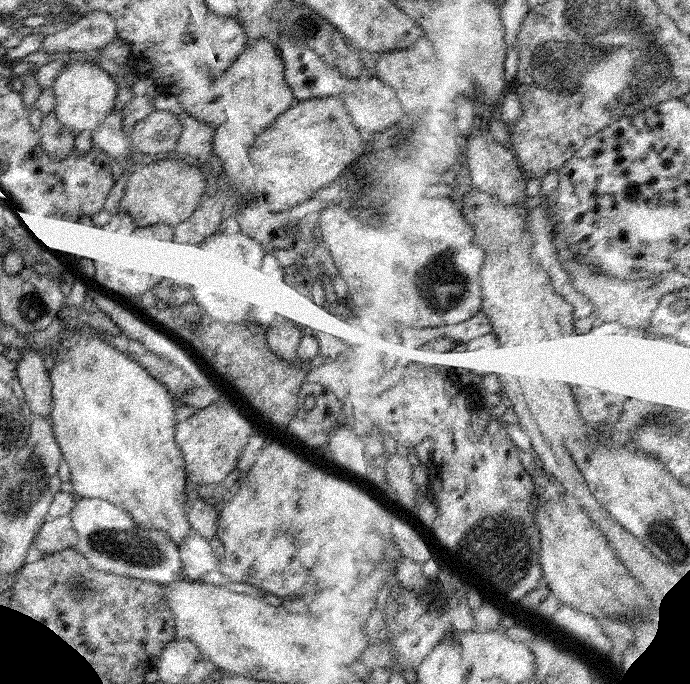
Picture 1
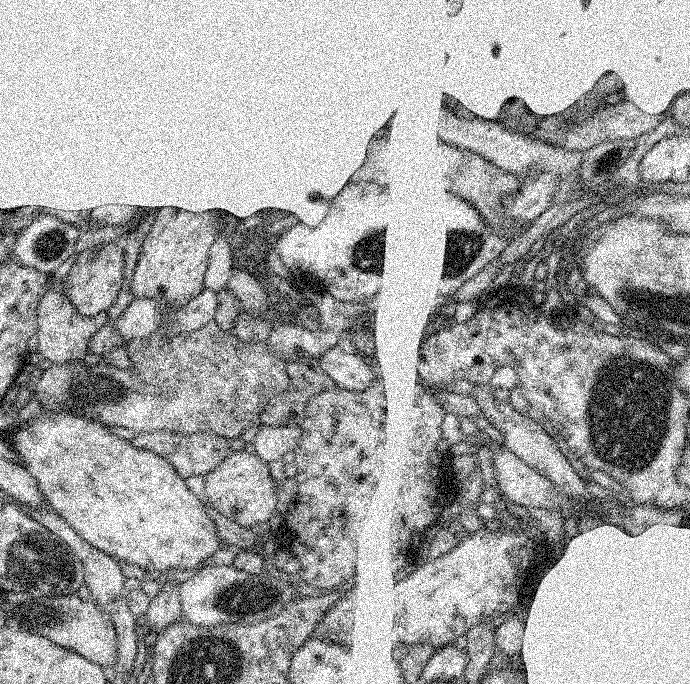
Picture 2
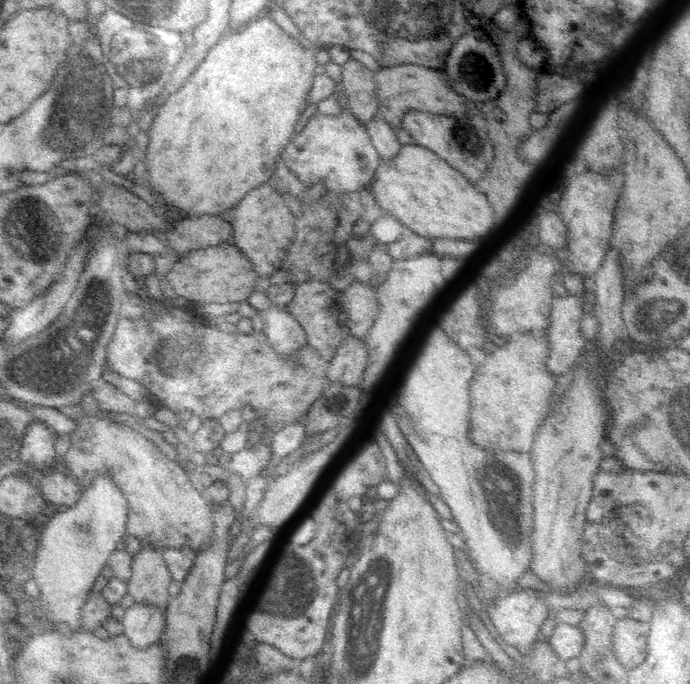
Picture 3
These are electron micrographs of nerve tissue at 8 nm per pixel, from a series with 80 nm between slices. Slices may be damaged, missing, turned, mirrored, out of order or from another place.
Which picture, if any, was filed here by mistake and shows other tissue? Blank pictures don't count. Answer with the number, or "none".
none

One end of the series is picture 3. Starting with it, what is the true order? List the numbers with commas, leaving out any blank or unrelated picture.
3, 2, 1

